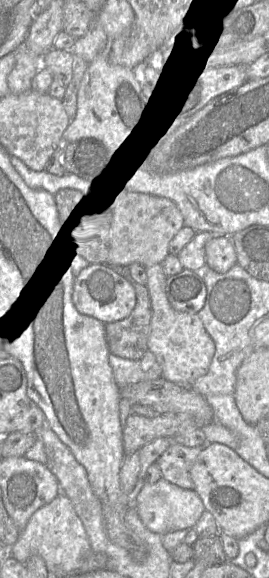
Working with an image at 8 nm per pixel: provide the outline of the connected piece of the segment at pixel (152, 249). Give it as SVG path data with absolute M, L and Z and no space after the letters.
M150 197L127 201L113 218L113 228L107 247L107 262L113 268L128 268L134 263L142 266L162 264L169 254L169 244L185 226L177 205L166 198Z

